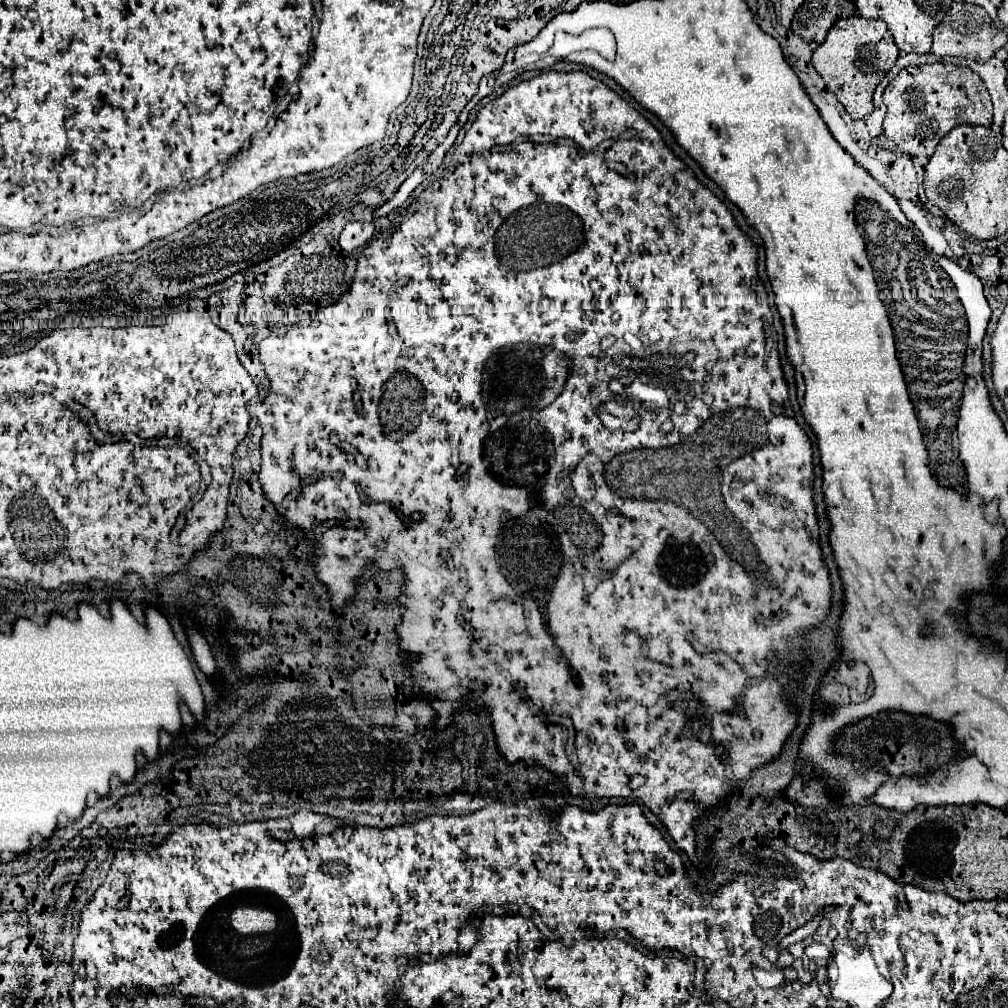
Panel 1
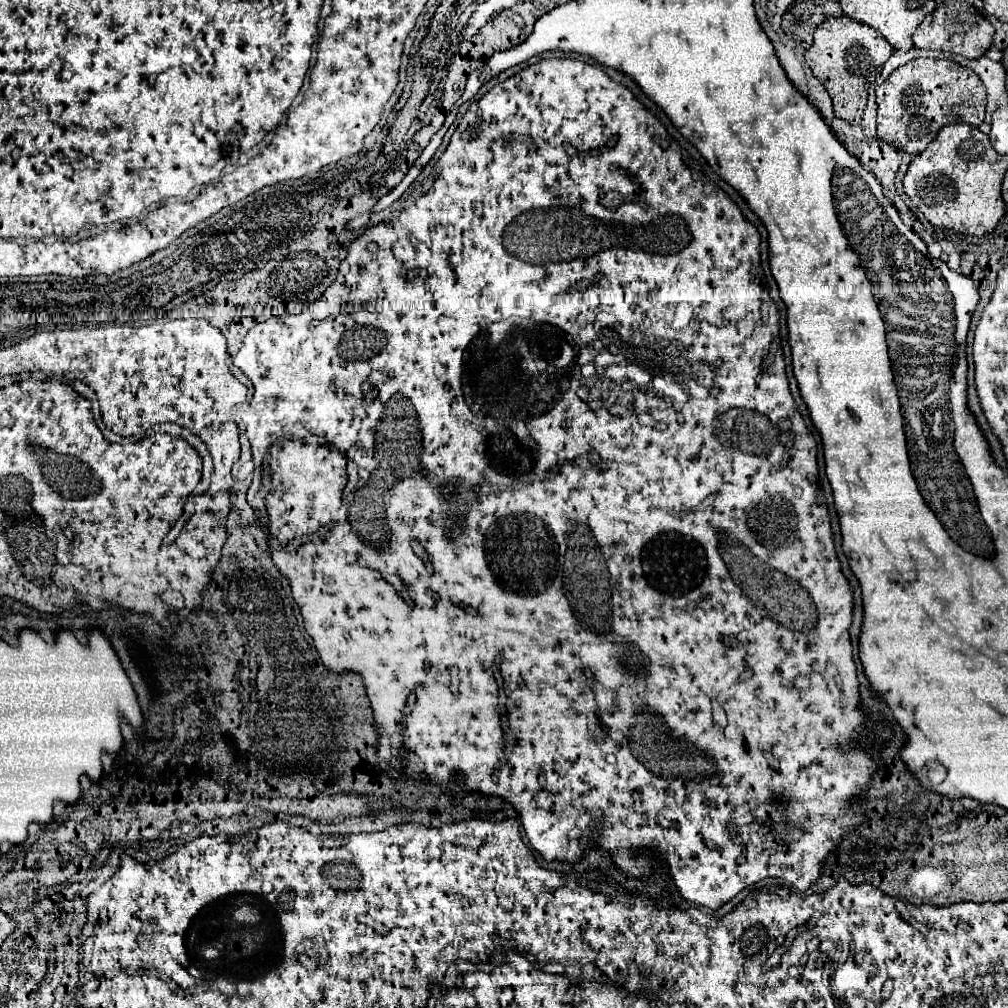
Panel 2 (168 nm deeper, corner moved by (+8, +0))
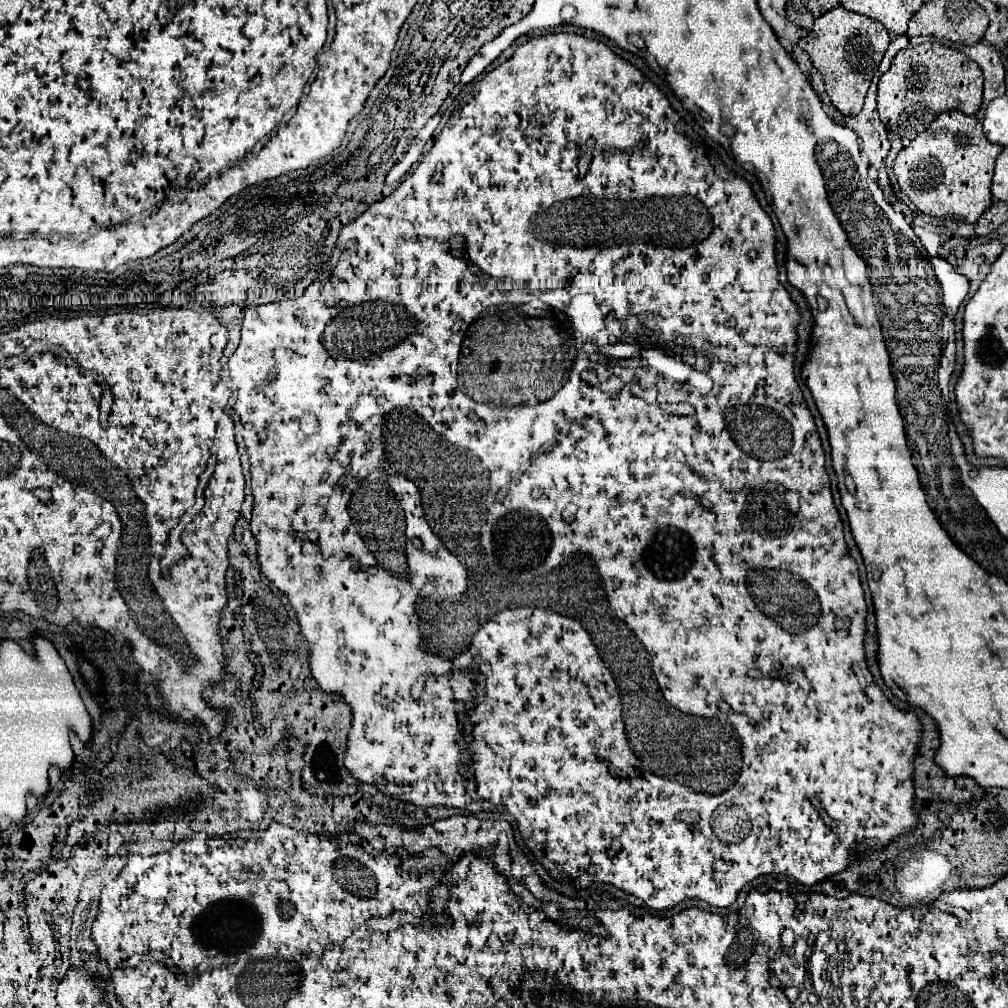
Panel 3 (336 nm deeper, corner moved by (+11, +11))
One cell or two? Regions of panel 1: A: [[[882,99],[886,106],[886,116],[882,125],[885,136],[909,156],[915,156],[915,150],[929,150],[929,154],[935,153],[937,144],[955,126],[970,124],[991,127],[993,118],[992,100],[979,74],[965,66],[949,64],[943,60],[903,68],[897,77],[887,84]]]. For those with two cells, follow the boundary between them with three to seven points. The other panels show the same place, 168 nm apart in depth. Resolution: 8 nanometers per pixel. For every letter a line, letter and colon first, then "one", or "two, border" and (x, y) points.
A: one

